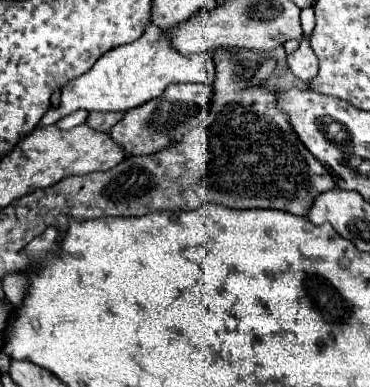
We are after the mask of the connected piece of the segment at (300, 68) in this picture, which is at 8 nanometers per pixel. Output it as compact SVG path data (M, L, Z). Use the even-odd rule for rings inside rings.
M303 38L299 50L295 54L287 56L287 66L291 68L291 72L305 82L311 82L319 72L319 62L309 46L309 38Z

